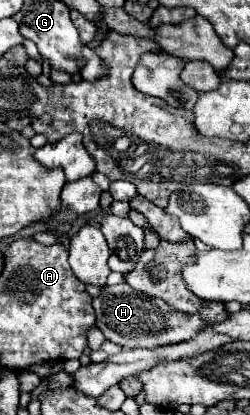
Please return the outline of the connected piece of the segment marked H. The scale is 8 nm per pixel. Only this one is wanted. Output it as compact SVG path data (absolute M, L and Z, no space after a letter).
M126 282L116 286L104 286L100 296L92 298L92 306L96 312L96 326L104 332L104 336L120 344L124 348L158 348L158 346L170 346L178 342L192 340L198 336L198 332L206 326L212 326L210 322L202 320L202 316L196 314L184 314L170 304L166 304L162 298L152 298L146 294L136 292Z

